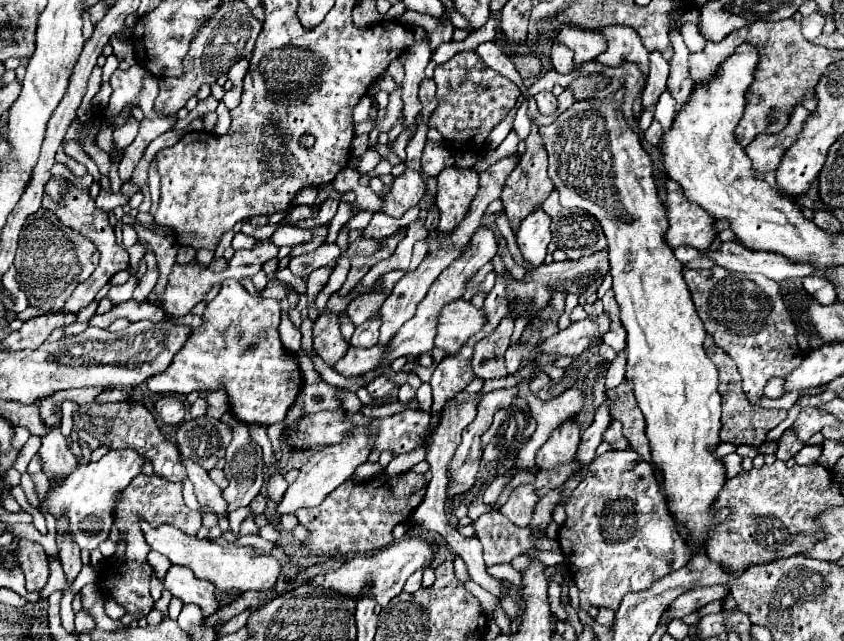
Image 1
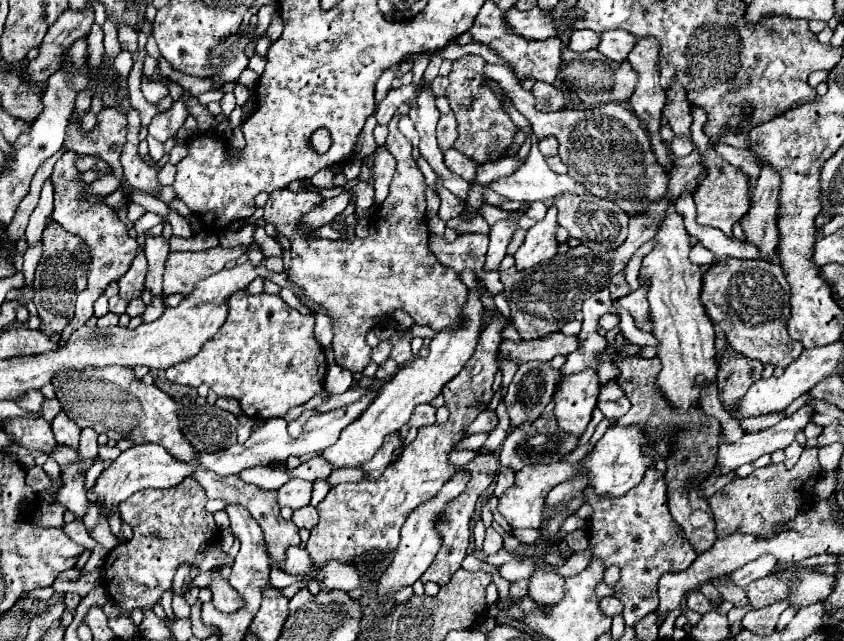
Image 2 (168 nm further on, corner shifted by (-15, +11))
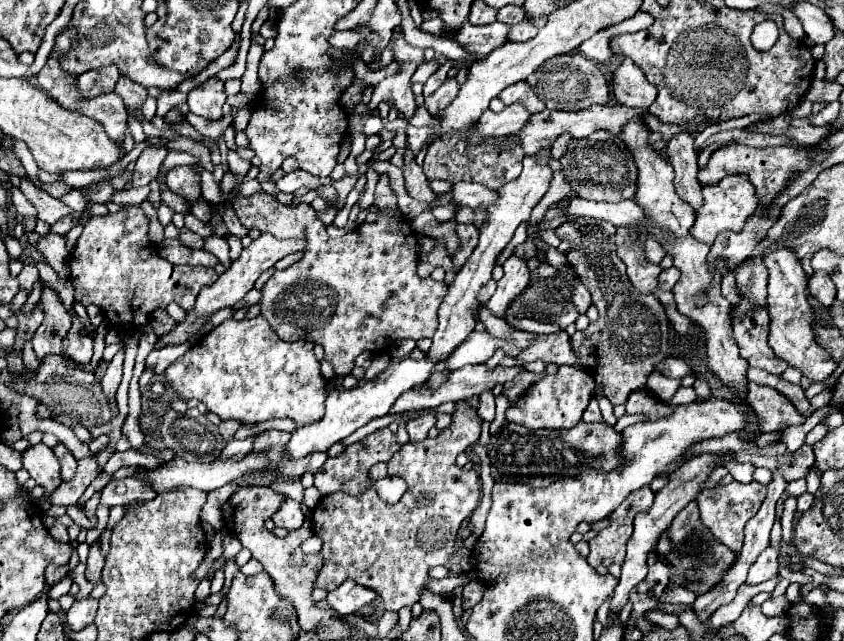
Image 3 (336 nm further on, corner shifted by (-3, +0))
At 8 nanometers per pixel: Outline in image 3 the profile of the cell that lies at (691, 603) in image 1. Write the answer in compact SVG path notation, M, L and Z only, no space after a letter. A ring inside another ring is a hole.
M768 546L748 570L746 584L760 584L776 576L778 576L778 552L772 546Z

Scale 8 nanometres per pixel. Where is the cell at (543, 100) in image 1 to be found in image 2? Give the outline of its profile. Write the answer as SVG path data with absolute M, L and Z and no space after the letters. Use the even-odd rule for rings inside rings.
M536 81L534 87L532 87L532 95L536 97L536 109L538 111L558 111L566 99L564 99L564 91L558 89L558 87L552 87L544 81Z

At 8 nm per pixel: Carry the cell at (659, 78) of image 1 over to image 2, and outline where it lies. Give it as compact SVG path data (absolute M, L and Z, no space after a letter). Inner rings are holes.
M680 83L672 85L672 89L666 93L666 107L664 117L668 119L668 125L672 127L676 137L690 139L690 125L692 125L692 113L690 105L684 99L684 89L680 89Z

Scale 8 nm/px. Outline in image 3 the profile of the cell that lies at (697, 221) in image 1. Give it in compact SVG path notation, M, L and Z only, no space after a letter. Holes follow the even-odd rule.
M728 174L718 184L706 184L706 186L702 186L702 194L704 194L704 204L696 212L696 222L694 222L690 234L708 246L724 230L742 232L744 224L748 222L748 216L752 216L752 212L758 208L754 188L748 180L748 176L744 176L744 174Z

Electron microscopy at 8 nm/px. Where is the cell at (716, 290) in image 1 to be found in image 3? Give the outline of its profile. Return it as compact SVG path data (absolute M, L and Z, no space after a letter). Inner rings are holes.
M742 292L740 296L740 308L732 306L732 330L736 344L740 348L740 356L748 360L754 368L764 368L776 376L780 376L788 364L780 360L774 350L768 346L768 310L764 306L754 306Z

